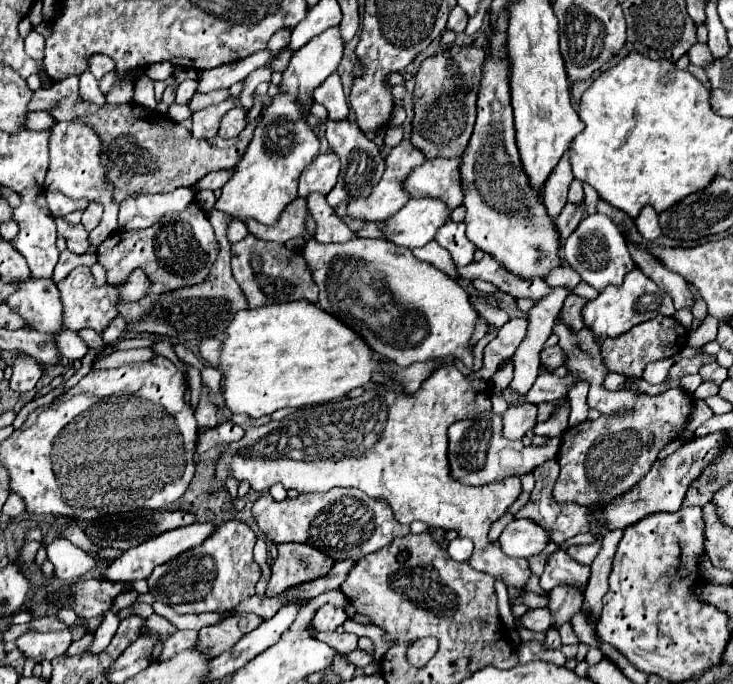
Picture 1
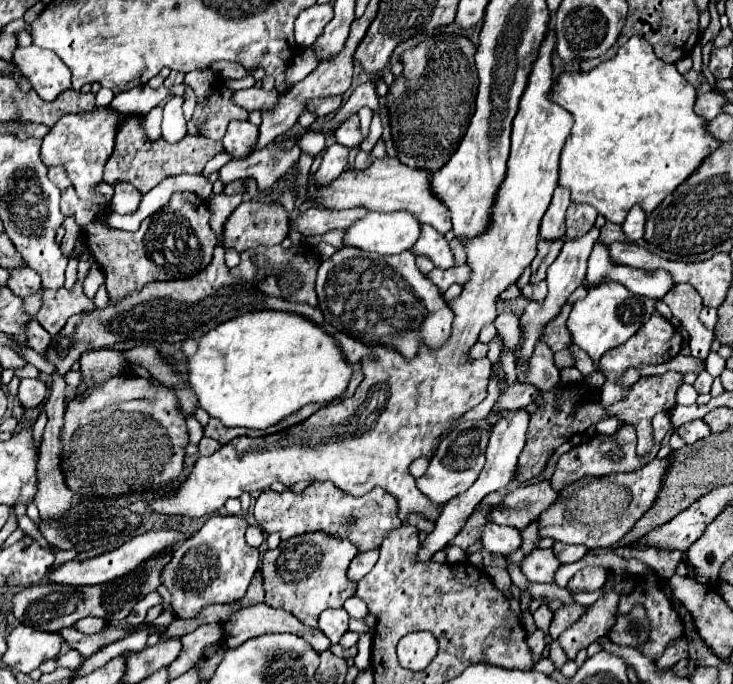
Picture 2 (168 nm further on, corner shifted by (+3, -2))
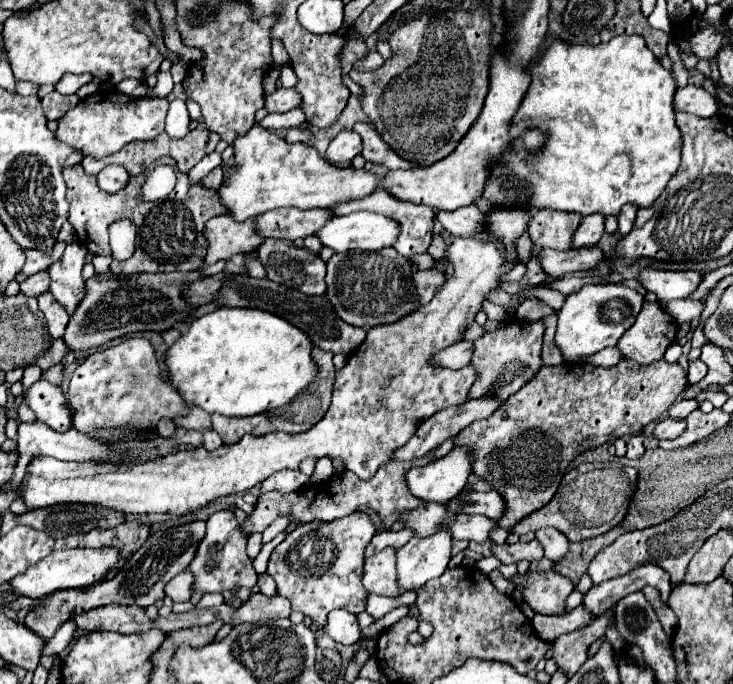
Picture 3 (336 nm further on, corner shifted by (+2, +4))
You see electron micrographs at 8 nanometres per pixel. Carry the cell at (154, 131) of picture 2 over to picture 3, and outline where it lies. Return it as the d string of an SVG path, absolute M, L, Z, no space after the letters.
M99 90L93 96L79 100L61 120L55 132L57 140L77 148L83 156L105 158L133 140L153 140L165 128L169 102L165 98L133 98L117 90Z

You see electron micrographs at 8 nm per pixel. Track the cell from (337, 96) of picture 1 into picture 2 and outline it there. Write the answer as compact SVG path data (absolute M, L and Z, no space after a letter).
M354 114L354 118L348 118L344 120L336 130L334 130L334 136L340 144L352 148L352 146L358 146L362 142L362 134L360 134L360 124L358 124L358 116Z

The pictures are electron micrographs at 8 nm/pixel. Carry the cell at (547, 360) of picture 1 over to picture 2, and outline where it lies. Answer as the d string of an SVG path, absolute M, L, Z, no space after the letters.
M538 342L536 350L532 354L532 360L528 360L526 372L522 372L518 366L518 382L528 382L540 388L542 392L550 392L558 388L558 368L554 364L554 352L548 344Z

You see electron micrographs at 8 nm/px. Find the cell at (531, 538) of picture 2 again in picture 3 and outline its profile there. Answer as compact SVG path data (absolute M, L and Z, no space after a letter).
M623 358L623 360L621 360L617 366L613 366L613 368L601 368L601 366L593 366L593 364L561 364L561 366L553 366L553 368L545 368L545 366L543 366L543 368L533 376L533 380L531 380L525 388L521 388L521 392L513 394L513 396L511 396L501 408L497 408L489 418L475 420L475 422L471 422L465 430L461 430L461 432L455 436L455 446L473 450L473 464L471 464L473 474L477 474L479 478L487 480L487 482L493 486L493 490L497 490L497 492L501 494L501 498L505 500L505 512L503 512L503 516L497 520L497 524L499 524L501 528L505 528L507 532L511 532L511 528L513 528L513 524L517 524L517 520L523 520L529 512L535 512L537 508L545 506L545 504L553 498L553 494L557 492L559 482L561 482L565 470L569 468L569 464L571 464L579 454L583 454L583 452L587 452L587 450L591 450L591 448L603 446L605 442L609 442L609 440L613 440L613 438L637 434L643 426L647 426L649 422L657 420L659 416L663 416L663 414L669 410L669 406L677 400L677 396L685 390L685 386L687 386L687 374L685 374L685 370L683 370L677 362L675 362L675 364L669 364L667 360L659 360L659 362L653 362L653 364L649 364L649 366L639 366L635 360Z

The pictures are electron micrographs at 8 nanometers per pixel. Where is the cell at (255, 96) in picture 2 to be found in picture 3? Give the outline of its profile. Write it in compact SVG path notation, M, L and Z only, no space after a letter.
M279 88L273 94L265 96L265 108L269 112L287 112L301 106L301 96L293 88Z

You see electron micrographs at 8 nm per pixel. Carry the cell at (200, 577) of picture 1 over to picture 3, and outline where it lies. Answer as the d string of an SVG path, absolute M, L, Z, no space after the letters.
M219 510L207 520L207 534L199 544L197 556L189 570L195 576L195 592L225 592L233 586L253 588L257 584L257 572L245 554L247 536L237 528L233 510Z

